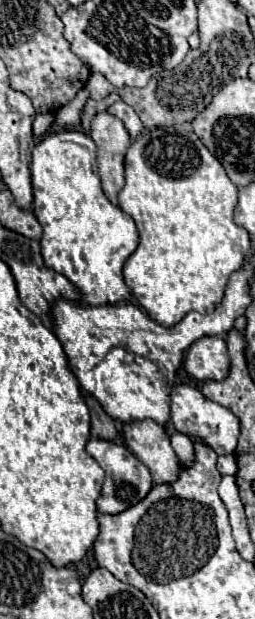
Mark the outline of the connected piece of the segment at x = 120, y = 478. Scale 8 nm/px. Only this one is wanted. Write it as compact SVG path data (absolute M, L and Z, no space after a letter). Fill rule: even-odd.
M93 438L87 444L87 452L105 470L105 482L103 482L101 498L97 498L97 502L95 502L97 504L97 512L103 512L103 514L121 514L129 506L141 502L141 498L145 498L145 494L149 494L149 490L153 488L149 468L145 464L141 464L135 458L135 454L131 450L127 450L127 446L115 444L115 442L109 442L109 440L97 440L97 438Z

